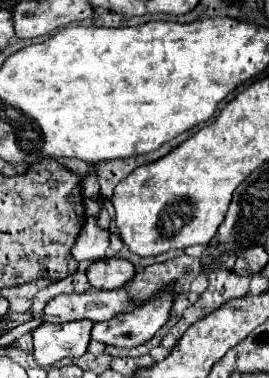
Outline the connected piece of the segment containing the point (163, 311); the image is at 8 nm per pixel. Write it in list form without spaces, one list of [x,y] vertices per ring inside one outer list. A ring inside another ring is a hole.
[[[165,288],[133,312],[125,312],[123,316],[115,316],[107,322],[95,322],[91,338],[101,344],[111,344],[119,348],[135,348],[149,342],[155,332],[167,322],[173,296],[175,294],[171,292],[171,288]]]

